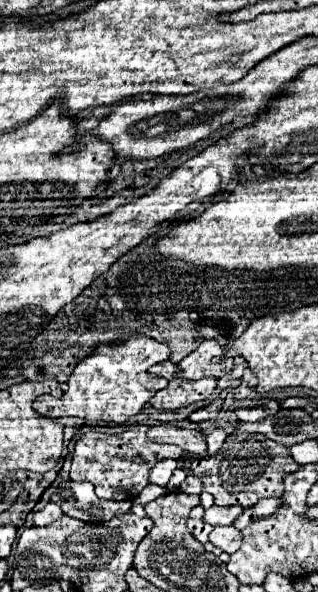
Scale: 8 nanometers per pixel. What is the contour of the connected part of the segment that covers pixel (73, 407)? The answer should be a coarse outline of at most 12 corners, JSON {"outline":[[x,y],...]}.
{"outline":[[145,335],[99,345],[45,417],[125,425],[165,388],[149,367],[169,347]]}

